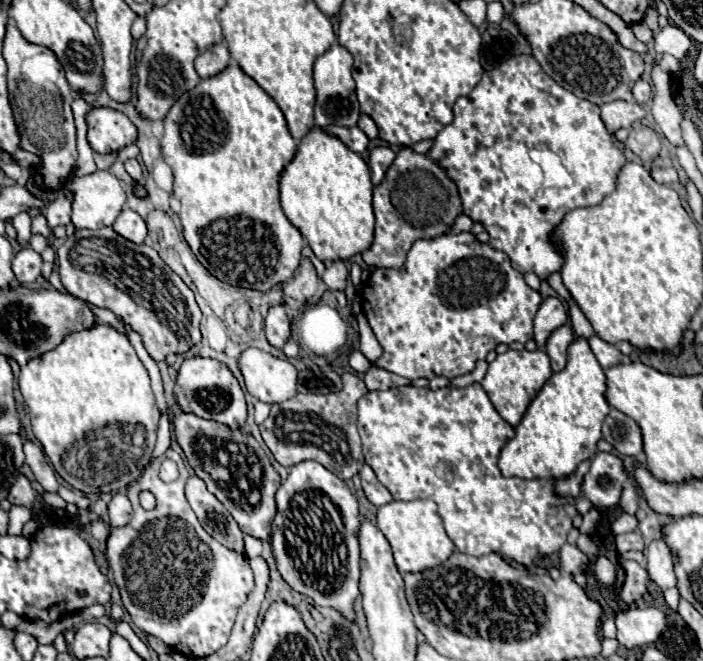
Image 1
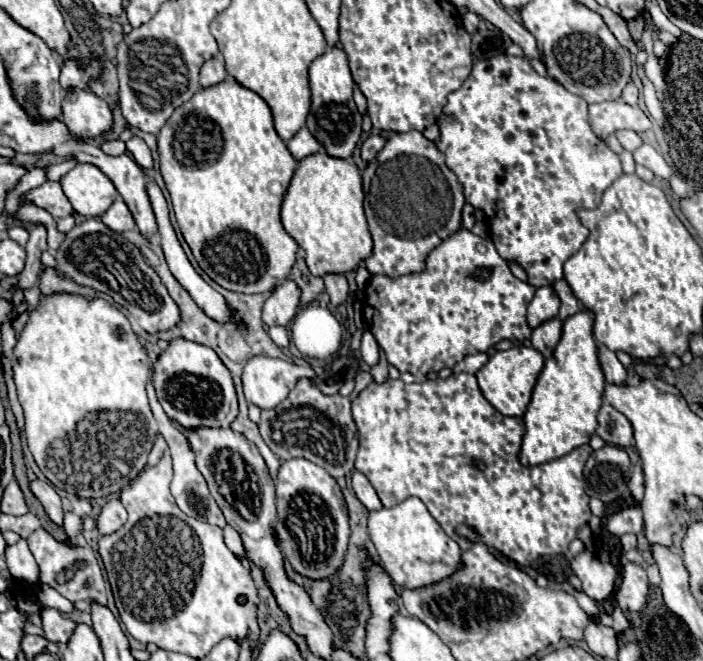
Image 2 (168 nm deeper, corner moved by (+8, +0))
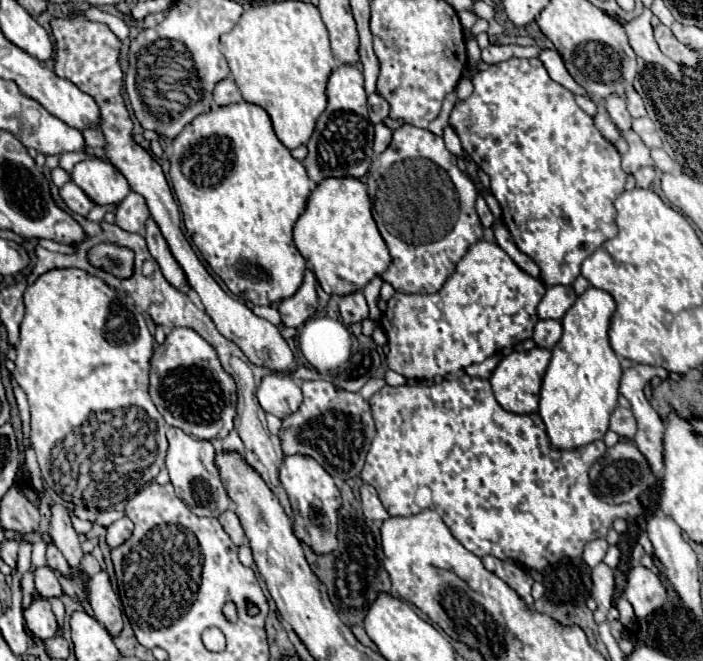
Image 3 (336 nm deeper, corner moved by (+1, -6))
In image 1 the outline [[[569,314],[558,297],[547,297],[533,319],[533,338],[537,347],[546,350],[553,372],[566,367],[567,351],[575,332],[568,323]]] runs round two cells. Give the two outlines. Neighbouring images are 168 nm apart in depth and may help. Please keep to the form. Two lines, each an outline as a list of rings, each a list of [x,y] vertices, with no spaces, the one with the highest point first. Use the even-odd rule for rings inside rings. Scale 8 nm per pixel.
[[[550,296],[542,300],[533,319],[533,338],[537,347],[542,349],[548,336],[558,327],[567,324],[568,319],[569,314],[558,297]]]
[[[564,324],[556,329],[543,345],[550,359],[551,369],[553,372],[562,371],[566,367],[567,351],[570,344],[574,341],[575,332],[571,324]]]

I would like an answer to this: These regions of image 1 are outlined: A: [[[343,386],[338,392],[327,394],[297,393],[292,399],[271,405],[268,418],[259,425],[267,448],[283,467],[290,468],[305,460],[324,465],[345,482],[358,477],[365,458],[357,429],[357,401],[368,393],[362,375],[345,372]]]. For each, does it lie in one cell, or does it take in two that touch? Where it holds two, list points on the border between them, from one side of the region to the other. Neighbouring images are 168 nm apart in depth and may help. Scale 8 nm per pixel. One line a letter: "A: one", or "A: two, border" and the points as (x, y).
A: one

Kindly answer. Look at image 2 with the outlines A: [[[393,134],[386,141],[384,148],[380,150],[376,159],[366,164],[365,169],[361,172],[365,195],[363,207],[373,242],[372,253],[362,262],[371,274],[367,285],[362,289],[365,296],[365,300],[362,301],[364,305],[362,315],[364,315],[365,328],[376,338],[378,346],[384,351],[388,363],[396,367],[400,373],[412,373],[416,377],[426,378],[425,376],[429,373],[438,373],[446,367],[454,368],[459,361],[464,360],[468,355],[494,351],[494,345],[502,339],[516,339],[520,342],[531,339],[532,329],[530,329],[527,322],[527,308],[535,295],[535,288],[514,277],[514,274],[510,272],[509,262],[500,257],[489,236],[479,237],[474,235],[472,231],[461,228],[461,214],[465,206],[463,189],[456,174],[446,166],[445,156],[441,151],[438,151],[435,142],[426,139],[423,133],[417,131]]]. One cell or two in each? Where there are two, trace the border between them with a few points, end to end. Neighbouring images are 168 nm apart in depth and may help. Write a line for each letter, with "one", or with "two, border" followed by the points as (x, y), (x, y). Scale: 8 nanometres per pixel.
A: two, border (460, 229), (444, 238), (424, 258), (424, 267), (421, 270), (400, 276), (371, 275)

